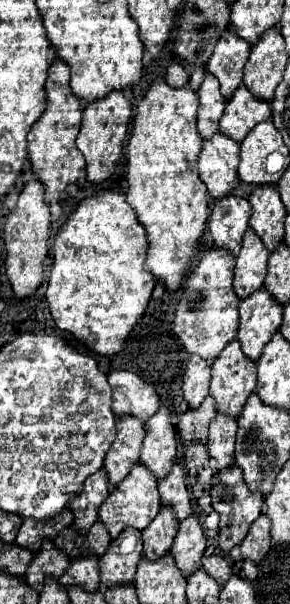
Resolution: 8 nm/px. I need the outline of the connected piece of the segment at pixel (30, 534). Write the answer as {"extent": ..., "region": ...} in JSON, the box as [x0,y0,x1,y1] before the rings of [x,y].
{"extent":[16,507,74,551],"region":[[[68,507],[62,509],[62,513],[56,519],[48,519],[48,521],[24,519],[24,523],[18,531],[18,537],[16,537],[16,545],[36,551],[36,547],[40,547],[40,543],[44,541],[42,537],[54,537],[56,533],[60,533],[64,529],[64,525],[70,525],[72,521],[74,521],[74,515]]]}

